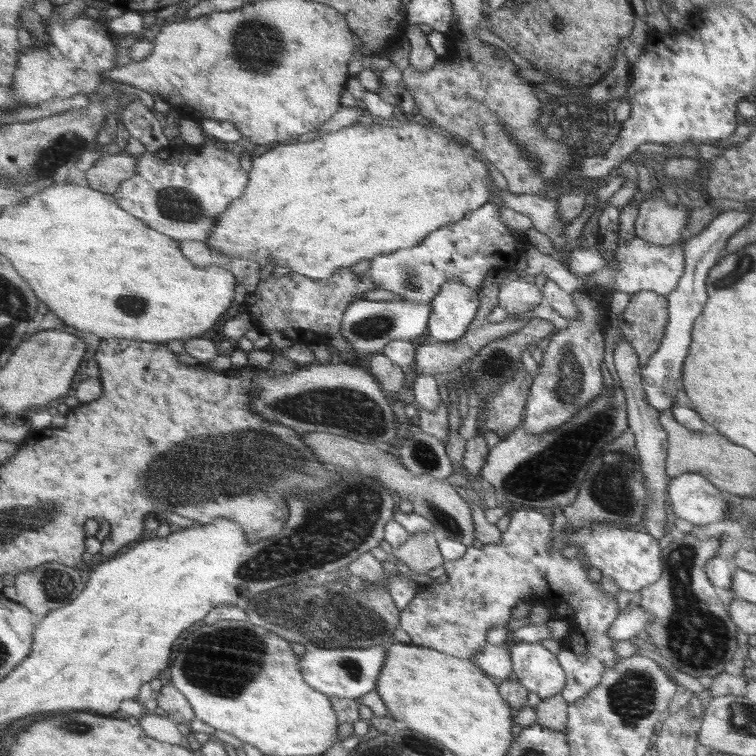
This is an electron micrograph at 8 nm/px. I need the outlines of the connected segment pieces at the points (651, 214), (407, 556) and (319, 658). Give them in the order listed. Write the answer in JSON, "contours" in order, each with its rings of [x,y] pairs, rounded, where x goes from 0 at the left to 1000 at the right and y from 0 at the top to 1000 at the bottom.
{"contours":[[[[873,258],[862,259],[848,267],[843,278],[843,290],[840,291],[840,310],[849,317],[860,319],[866,324],[886,325],[901,317],[905,299],[913,295],[913,282],[905,276],[902,266],[896,271],[889,270],[881,275],[881,263]]],[[[553,704],[524,725],[519,734],[529,738],[542,757],[561,761],[573,751],[585,749],[585,733],[571,704]]],[[[442,852],[405,854],[406,861],[394,866],[403,903],[434,922],[472,925],[499,909],[499,897],[511,878],[511,853],[487,857],[442,857]]]]}

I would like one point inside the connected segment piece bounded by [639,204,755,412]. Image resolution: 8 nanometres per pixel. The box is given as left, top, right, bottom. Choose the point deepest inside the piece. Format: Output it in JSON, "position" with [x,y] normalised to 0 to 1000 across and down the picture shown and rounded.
{"position":[873,497]}

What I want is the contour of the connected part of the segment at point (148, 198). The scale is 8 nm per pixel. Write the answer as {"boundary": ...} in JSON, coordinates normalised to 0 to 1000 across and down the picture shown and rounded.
{"boundary":[[[225,192],[206,201],[194,198],[180,208],[185,230],[167,238],[149,258],[167,280],[192,291],[209,307],[238,319],[271,320],[276,316],[278,306],[282,306],[282,299],[287,295],[287,286],[302,278],[303,270],[323,257],[331,238],[317,222],[315,209],[304,204],[304,200],[288,198],[286,193]]]}

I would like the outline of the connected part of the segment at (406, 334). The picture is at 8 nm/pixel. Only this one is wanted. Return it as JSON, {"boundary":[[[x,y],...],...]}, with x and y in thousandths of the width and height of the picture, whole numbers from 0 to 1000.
{"boundary":[[[479,396],[468,398],[460,405],[451,421],[450,444],[466,458],[467,464],[460,467],[460,479],[470,480],[474,468],[503,466],[516,452],[524,448],[544,451],[561,439],[567,422],[567,402],[553,402],[532,397],[491,398]]]}

